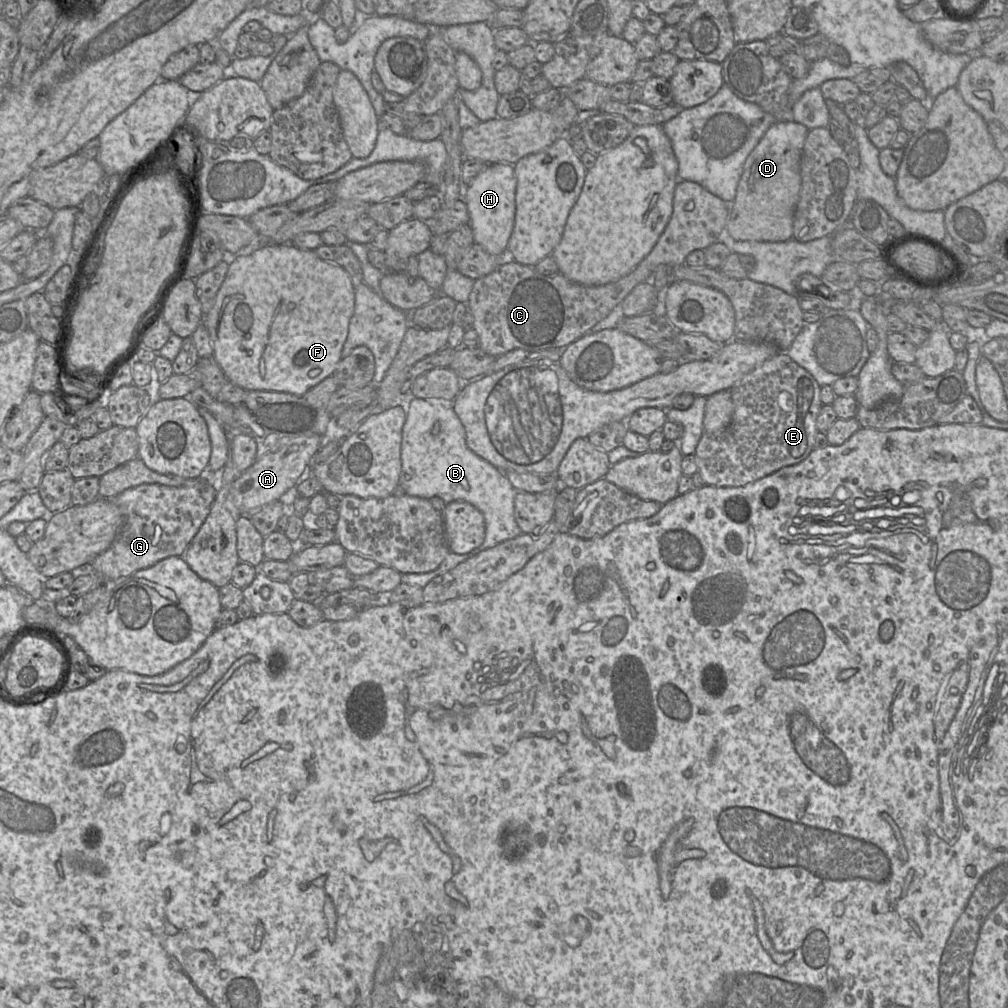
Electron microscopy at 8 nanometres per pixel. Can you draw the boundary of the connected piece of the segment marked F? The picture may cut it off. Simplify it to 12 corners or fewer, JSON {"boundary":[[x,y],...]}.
{"boundary":[[292,243],[248,247],[204,316],[246,391],[333,375],[348,272]]}

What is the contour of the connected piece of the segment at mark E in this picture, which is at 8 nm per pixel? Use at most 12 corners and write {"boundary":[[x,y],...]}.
{"boundary":[[785,352],[729,390],[693,454],[744,486],[814,449],[821,386]]}

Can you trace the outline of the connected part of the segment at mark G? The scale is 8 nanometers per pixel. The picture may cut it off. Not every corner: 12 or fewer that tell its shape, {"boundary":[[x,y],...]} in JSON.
{"boundary":[[217,473],[141,484],[92,562],[105,583],[183,556],[211,511]]}

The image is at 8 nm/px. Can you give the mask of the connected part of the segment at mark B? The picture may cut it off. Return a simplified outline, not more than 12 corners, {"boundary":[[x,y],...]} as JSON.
{"boundary":[[412,399],[399,484],[409,496],[468,502],[485,538],[450,551],[423,588],[459,563],[522,533],[517,491],[468,448],[453,401]]}

